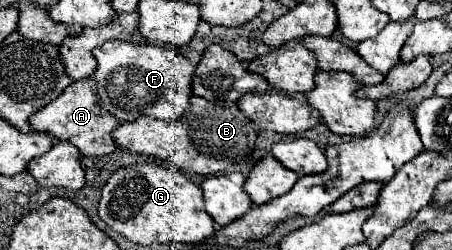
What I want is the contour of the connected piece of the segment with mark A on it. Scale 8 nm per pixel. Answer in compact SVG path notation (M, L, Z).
M93 77L73 81L63 91L63 95L53 99L49 105L45 105L41 111L37 111L35 117L31 117L33 129L51 133L59 141L71 141L81 151L81 155L87 155L87 157L103 157L103 155L113 153L117 149L117 145L115 145L111 133L119 125L119 121L109 111L105 111L103 105L99 103L95 85L97 85L97 81Z

